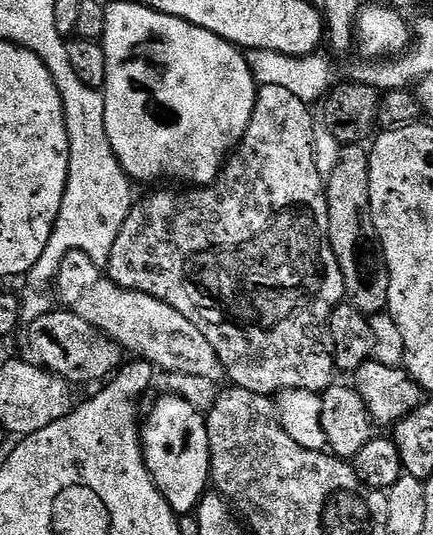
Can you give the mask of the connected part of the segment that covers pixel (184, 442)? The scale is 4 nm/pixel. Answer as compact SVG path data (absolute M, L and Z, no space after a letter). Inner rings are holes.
M174 395L163 397L142 418L141 440L149 475L169 507L176 515L194 514L211 480L211 452L204 414L185 399Z

